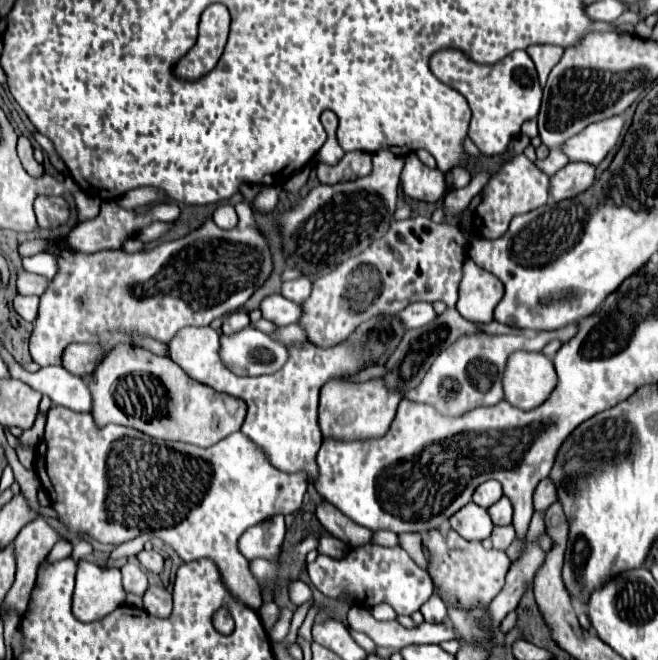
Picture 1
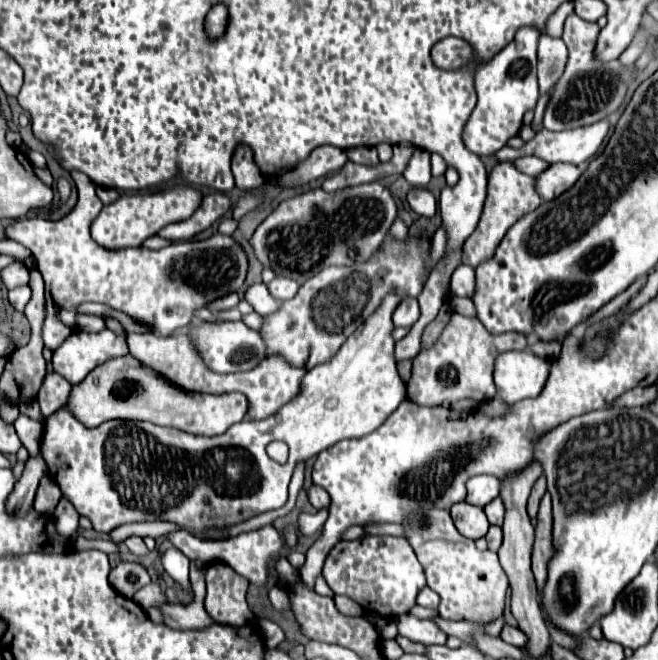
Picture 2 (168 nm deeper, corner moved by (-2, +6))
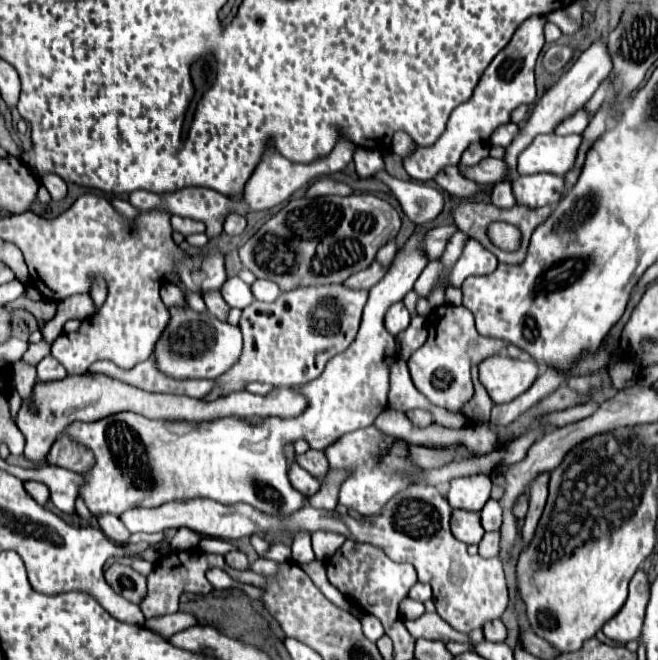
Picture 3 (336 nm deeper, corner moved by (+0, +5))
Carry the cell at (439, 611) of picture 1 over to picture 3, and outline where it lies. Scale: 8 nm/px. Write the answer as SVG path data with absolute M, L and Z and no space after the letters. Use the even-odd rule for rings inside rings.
M416 583L416 585L410 589L410 595L408 595L408 597L416 599L416 601L426 601L426 599L432 597L432 589L430 589L428 583Z

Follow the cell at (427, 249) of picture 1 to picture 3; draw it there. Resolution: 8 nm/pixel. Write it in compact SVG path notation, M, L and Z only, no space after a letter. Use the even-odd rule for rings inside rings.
M318 285L280 293L274 303L252 301L242 311L238 325L244 335L242 355L234 367L216 379L216 387L202 401L216 401L228 393L238 393L252 381L296 387L316 379L326 363L354 341L366 299L368 291L352 291L344 285Z

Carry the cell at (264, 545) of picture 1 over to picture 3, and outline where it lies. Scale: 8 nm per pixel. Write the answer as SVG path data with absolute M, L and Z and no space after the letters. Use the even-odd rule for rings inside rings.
M230 551L228 555L226 555L226 561L228 561L228 565L230 567L234 567L234 569L248 569L248 559L246 559L246 555L242 553L242 551Z

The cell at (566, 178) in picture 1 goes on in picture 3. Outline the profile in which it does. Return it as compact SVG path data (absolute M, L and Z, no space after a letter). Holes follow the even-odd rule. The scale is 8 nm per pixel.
M550 173L512 179L512 195L516 197L516 205L524 205L530 209L556 205L562 197L562 191L564 191L564 179Z

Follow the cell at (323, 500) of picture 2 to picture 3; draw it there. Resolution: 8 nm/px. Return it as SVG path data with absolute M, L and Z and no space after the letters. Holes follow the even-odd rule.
M292 463L288 467L288 479L292 483L294 489L298 489L300 493L304 493L306 497L310 497L312 493L316 493L320 481L316 477L312 477L306 469L302 469L298 463Z

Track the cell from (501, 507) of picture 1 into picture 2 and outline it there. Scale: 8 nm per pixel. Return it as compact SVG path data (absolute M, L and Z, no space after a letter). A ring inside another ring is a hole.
M500 496L494 498L490 504L486 504L486 506L484 506L484 512L486 512L490 524L498 524L498 526L502 526L502 522L504 522L504 514L506 514L506 508L504 508Z

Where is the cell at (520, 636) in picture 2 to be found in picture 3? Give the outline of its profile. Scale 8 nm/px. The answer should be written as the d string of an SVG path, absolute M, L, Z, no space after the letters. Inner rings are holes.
M500 619L484 623L482 631L484 631L484 639L488 639L488 641L504 641L506 639L506 627Z

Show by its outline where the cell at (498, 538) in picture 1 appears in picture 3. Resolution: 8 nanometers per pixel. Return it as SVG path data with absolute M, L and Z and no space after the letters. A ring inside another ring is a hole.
M486 533L480 541L480 557L498 557L500 555L500 533Z

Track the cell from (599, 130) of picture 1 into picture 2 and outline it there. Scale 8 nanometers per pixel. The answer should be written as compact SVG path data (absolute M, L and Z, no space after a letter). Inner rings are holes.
M600 120L596 124L590 124L590 126L580 126L580 128L572 128L572 130L562 130L562 132L546 132L544 128L536 132L536 136L524 144L524 148L520 150L514 150L510 146L504 146L502 150L498 150L494 156L502 162L502 160L514 160L514 158L520 158L520 156L538 156L538 158L544 158L548 164L554 164L554 162L570 162L570 164L576 164L576 166L582 166L584 162L588 162L590 158L596 156L596 152L600 150L606 134L610 130L610 124L606 120Z

